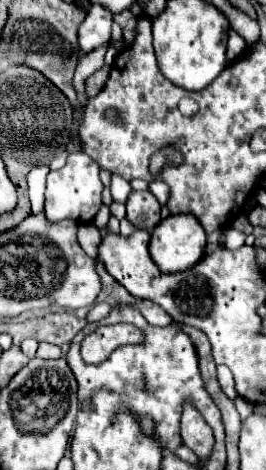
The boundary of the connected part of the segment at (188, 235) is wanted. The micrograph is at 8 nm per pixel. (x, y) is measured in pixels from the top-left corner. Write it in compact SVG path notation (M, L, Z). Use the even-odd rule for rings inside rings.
M170 214L152 230L150 254L162 272L192 268L206 248L206 232L192 214Z

